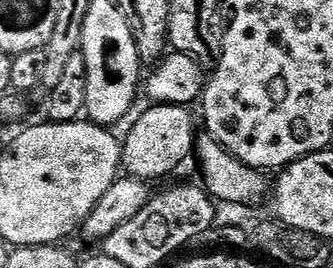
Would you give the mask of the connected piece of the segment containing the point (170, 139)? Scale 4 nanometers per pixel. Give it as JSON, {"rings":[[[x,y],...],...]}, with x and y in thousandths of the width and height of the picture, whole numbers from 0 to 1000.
{"rings":[[[456,388],[408,448],[408,466],[384,493],[384,511],[366,522],[366,612],[381,653],[411,657],[420,672],[465,679],[489,657],[505,657],[562,582],[580,578],[595,504],[595,448],[577,437],[580,407],[547,388]]]}

